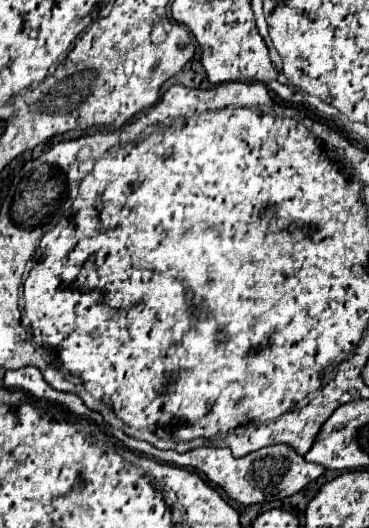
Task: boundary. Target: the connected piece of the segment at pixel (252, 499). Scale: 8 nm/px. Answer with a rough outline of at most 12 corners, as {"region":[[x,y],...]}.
{"region":[[109,431],[129,449],[205,473],[229,499],[257,505],[299,493],[325,467],[289,445],[245,457],[215,447],[187,453]]}

